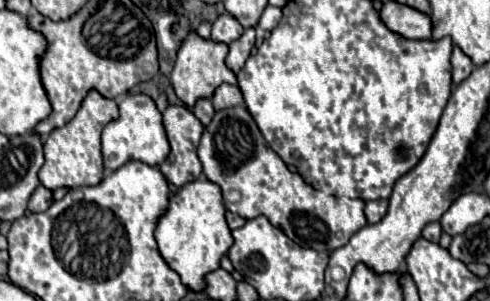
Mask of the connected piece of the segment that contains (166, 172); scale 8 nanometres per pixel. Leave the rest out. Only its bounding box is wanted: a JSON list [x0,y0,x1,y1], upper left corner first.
[159,106,203,188]

